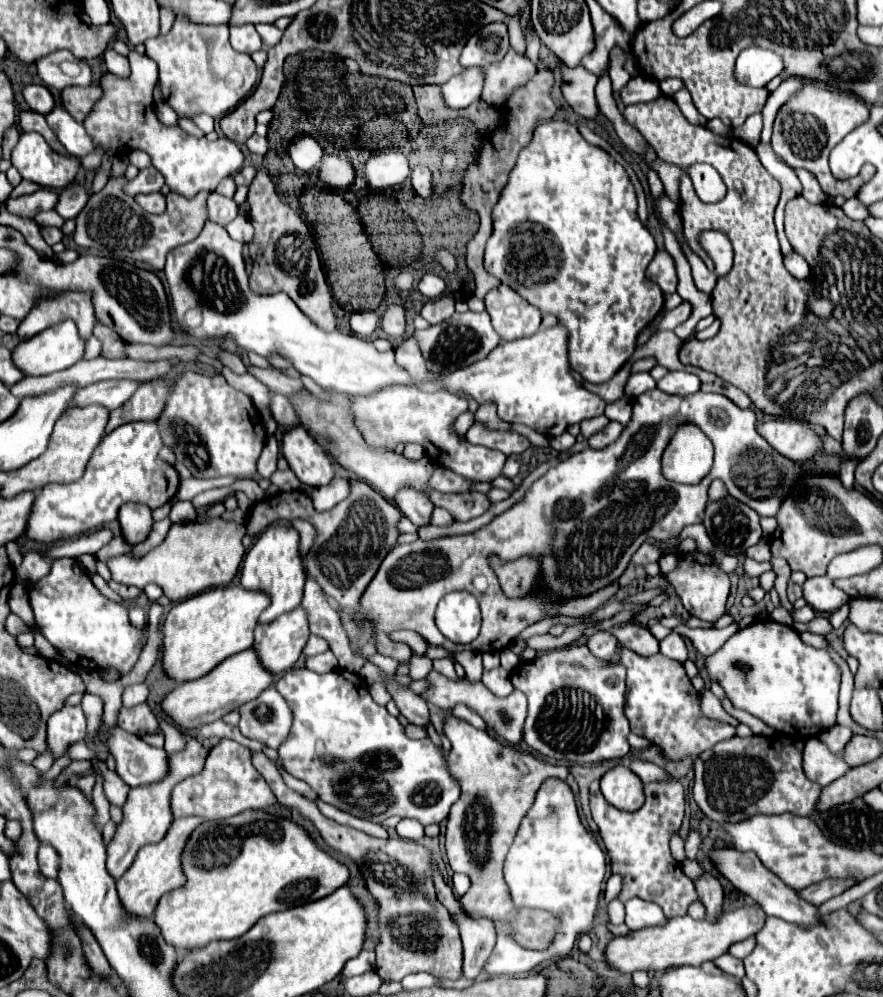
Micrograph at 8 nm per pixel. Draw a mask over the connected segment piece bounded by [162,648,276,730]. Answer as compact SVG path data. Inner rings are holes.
M248 648L240 654L226 658L224 662L220 662L206 676L192 680L192 682L178 684L162 702L164 714L168 714L180 728L192 730L192 728L198 728L202 724L222 718L224 714L236 710L238 706L242 706L248 700L254 700L256 696L260 696L260 692L270 688L274 684L274 680L276 680L276 674L268 672L264 668L264 664L260 664L260 656L254 648Z

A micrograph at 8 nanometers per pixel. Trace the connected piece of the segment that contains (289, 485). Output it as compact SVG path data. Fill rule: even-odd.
M277 469L272 477L271 481L276 486L280 486L280 490L282 492L289 492L296 490L298 486L300 486L300 482L298 482L298 478L296 478L296 474L292 472L291 469L279 470Z

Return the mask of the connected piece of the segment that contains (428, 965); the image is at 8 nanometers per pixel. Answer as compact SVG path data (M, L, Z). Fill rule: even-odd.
M252 752L252 766L264 776L268 786L272 788L276 800L290 808L300 810L302 816L314 822L320 830L322 838L334 850L344 852L352 860L360 864L362 876L370 894L380 904L380 934L382 940L376 946L376 974L386 980L402 980L414 972L428 972L438 978L460 978L462 976L462 944L458 926L450 920L450 912L438 902L434 882L432 882L432 868L430 868L430 850L412 842L412 840L382 840L376 836L368 836L360 830L336 824L320 814L316 804L302 794L290 790L276 766L262 754ZM408 946L428 946L428 950L416 950Z

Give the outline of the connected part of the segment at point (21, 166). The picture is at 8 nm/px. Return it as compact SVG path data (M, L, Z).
M38 132L20 134L20 140L12 150L12 164L24 180L54 190L66 188L74 180L80 166L78 158L56 154Z

